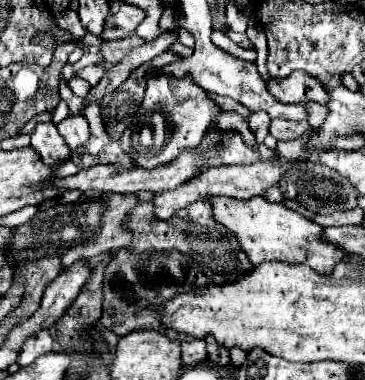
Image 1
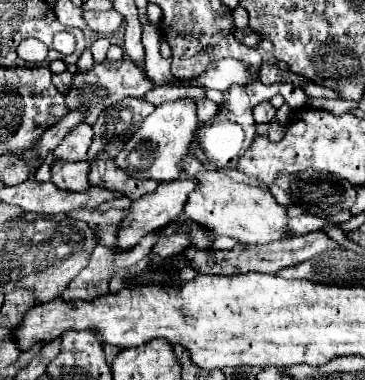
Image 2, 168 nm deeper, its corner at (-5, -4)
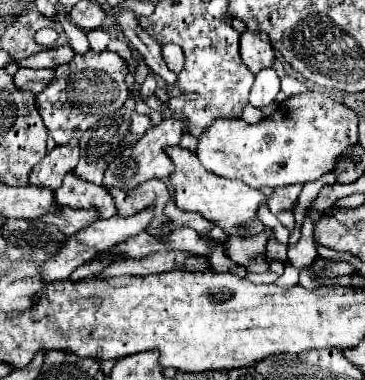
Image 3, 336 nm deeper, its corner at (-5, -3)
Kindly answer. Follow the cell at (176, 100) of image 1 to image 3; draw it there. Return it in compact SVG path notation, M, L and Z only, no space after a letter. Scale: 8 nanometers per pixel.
M174 117L164 119L158 127L150 127L138 143L134 143L130 149L122 151L112 163L108 163L102 187L106 187L106 189L112 189L112 187L134 189L148 179L168 179L174 167L172 167L172 161L166 159L164 145L178 145L182 139L182 133L184 133L182 121L174 121Z

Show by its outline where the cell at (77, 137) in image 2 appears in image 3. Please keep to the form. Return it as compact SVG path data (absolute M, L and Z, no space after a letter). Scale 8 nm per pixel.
M56 145L46 157L34 165L28 177L28 185L58 189L62 185L62 177L70 173L80 159L80 149L72 145Z

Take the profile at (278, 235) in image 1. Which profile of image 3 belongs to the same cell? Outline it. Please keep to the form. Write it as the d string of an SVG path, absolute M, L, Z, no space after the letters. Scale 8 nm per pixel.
M166 147L166 155L174 163L174 173L170 175L170 183L174 189L174 203L184 211L202 213L206 219L214 221L218 227L222 227L232 235L240 235L238 227L254 219L258 207L268 201L268 197L262 191L252 189L238 179L224 179L206 171L194 151L182 147Z

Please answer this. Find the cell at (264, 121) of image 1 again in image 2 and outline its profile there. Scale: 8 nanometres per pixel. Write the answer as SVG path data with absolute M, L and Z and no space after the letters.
M260 102L256 108L254 108L254 122L256 124L264 124L264 122L272 122L276 110L270 106L270 102Z

